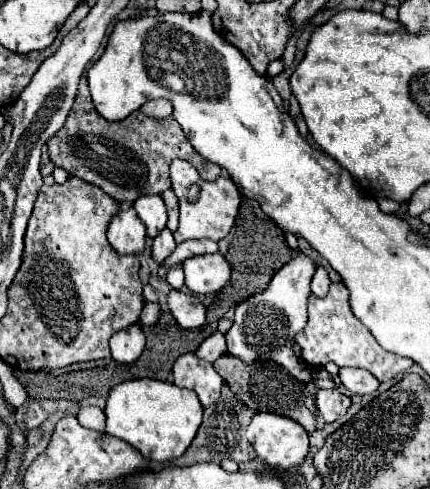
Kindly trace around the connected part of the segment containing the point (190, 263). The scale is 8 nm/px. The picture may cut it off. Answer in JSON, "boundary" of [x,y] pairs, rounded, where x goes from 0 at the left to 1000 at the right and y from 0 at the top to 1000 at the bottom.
{"boundary":[[[472,519],[444,524],[426,536],[430,585],[449,601],[491,601],[509,597],[537,560],[528,532],[514,519]]]}

